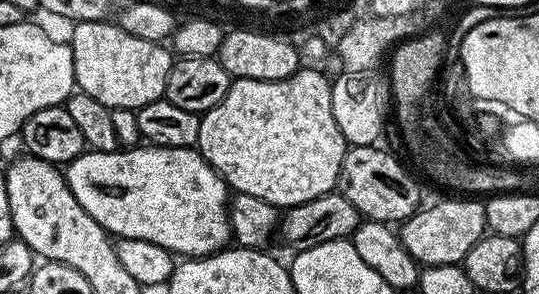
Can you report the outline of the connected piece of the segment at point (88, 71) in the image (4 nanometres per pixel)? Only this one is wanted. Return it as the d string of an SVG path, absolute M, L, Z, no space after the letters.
M105 20L74 24L70 46L75 88L106 108L135 111L163 98L174 57L161 42L137 39L130 31L122 31L119 23Z

